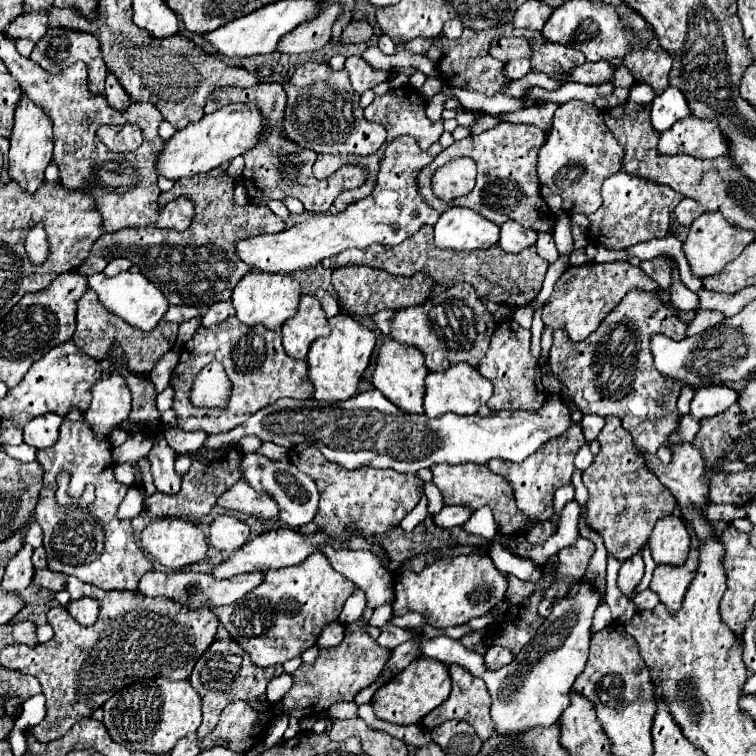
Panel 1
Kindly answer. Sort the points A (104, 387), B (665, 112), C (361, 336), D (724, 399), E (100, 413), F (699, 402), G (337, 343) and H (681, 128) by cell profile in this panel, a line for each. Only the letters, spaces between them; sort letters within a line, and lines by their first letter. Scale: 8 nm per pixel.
A E
B
C G
D F
H

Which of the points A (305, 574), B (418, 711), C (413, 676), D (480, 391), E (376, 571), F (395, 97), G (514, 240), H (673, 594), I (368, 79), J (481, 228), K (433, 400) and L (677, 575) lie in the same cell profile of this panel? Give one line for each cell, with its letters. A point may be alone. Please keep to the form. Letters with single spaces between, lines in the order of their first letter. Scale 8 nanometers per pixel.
A
B C
D K
E
F
G
H L
I
J

